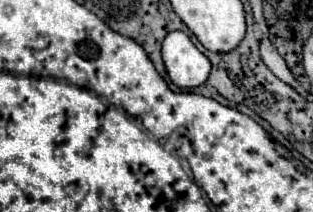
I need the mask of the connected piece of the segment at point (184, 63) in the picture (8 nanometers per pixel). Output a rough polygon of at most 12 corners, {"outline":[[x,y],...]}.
{"outline":[[183,31],[165,37],[163,61],[181,89],[203,85],[211,61]]}

